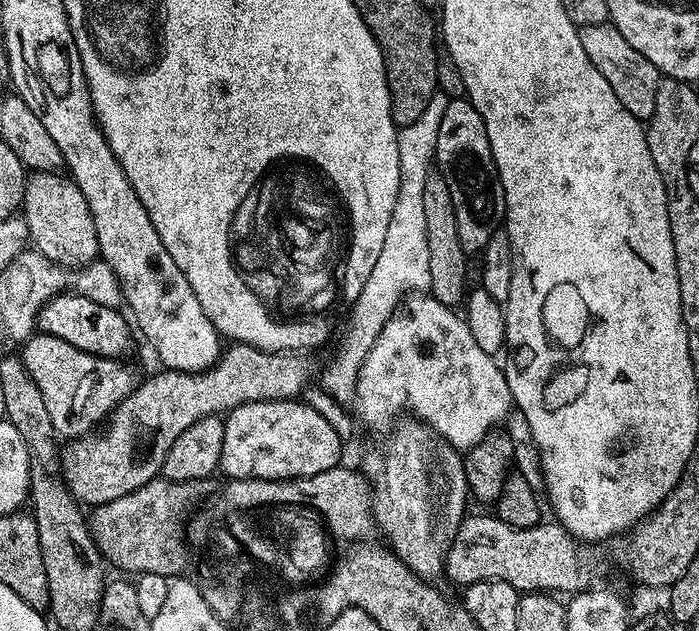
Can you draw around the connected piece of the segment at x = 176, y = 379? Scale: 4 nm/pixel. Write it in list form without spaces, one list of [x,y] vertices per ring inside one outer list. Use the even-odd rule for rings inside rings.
[[[232,342],[221,351],[215,364],[210,365],[204,372],[160,370],[157,376],[152,376],[149,380],[141,379],[131,394],[112,413],[112,429],[105,436],[93,435],[91,438],[81,438],[63,445],[58,459],[64,487],[81,505],[95,506],[114,502],[114,498],[122,498],[124,494],[146,486],[161,475],[166,454],[170,454],[170,446],[174,446],[178,434],[182,434],[182,430],[187,427],[194,426],[194,422],[207,416],[227,414],[243,404],[299,397],[299,392],[307,386],[308,379],[312,376],[312,364],[306,357],[307,355],[291,352],[263,352],[249,344]]]

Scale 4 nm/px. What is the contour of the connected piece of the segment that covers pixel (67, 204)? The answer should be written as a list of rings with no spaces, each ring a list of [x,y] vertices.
[[[32,172],[25,179],[22,219],[26,222],[28,238],[35,251],[63,268],[85,268],[100,255],[94,222],[86,198],[82,198],[82,190],[78,190],[71,179],[62,180],[59,176],[50,172]]]

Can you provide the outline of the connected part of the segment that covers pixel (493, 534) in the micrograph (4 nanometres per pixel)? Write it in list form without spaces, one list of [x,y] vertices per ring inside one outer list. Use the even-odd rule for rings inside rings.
[[[495,515],[461,519],[444,557],[443,575],[459,586],[477,584],[483,580],[500,580],[520,594],[575,594],[585,591],[596,572],[596,560],[584,556],[579,543],[559,524],[538,522],[533,528],[512,528]]]

